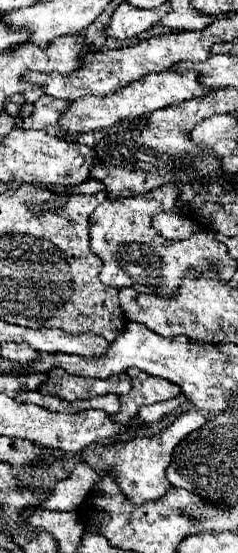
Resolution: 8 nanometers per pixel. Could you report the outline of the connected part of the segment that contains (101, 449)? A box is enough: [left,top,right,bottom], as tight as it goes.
[83,410,207,504]

